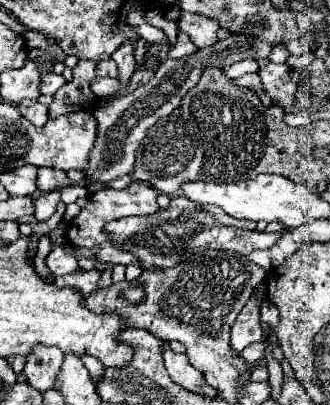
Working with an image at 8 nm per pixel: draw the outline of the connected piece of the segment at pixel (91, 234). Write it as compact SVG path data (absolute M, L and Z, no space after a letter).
M132 181L126 189L114 191L114 189L102 189L98 193L88 195L88 203L82 207L82 211L78 213L78 217L74 217L68 225L68 239L70 243L78 245L78 247L92 247L92 245L100 245L104 241L108 241L106 233L102 233L102 227L114 219L126 217L126 215L148 215L148 213L156 213L160 207L156 203L156 189L142 183L142 181Z

